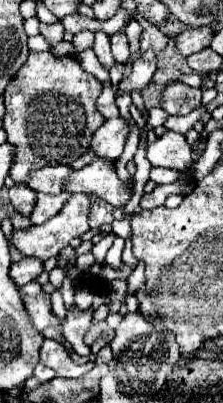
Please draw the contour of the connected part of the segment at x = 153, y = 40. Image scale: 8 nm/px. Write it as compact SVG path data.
M149 27L141 33L139 43L141 43L141 49L153 49L153 53L159 53L169 43L169 37L161 29Z

